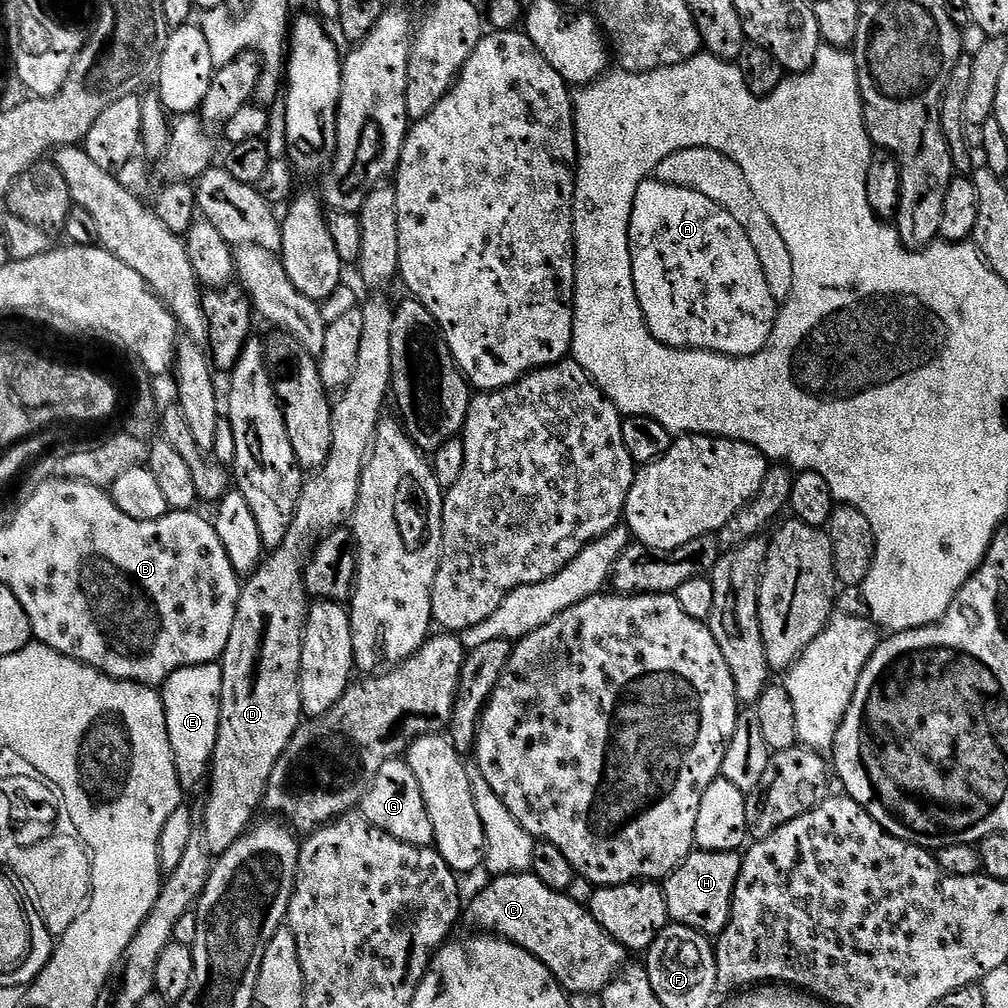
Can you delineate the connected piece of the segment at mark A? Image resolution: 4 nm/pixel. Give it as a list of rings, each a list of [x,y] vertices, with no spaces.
[[[655,178],[643,180],[634,194],[632,213],[630,214],[630,226],[628,227],[628,245],[630,246],[630,258],[632,259],[632,273],[634,274],[634,290],[638,294],[640,309],[644,320],[648,323],[648,332],[658,342],[662,342],[671,348],[686,348],[697,352],[719,352],[721,356],[752,356],[760,352],[768,342],[768,335],[772,333],[772,326],[776,322],[778,311],[777,301],[772,298],[764,271],[758,262],[758,256],[754,254],[754,246],[750,238],[738,226],[738,222],[722,206],[710,202],[706,194],[698,194],[689,188],[667,184]]]

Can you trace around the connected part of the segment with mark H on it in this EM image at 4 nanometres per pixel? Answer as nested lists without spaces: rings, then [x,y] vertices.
[[[693,850],[663,881],[664,901],[669,917],[676,924],[685,924],[709,938],[719,937],[732,912],[732,895],[740,877],[742,856],[735,852]]]

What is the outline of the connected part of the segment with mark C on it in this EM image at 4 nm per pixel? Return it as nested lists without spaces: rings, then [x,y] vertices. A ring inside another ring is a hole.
[[[531,871],[510,873],[489,879],[489,884],[466,904],[466,920],[473,924],[475,931],[480,934],[499,936],[526,950],[534,958],[538,958],[554,974],[560,987],[569,993],[603,993],[604,988],[612,983],[617,974],[625,967],[626,949],[620,945],[600,923],[592,917],[591,911],[584,908],[576,900],[571,900],[568,894],[556,892],[549,886],[543,885]]]

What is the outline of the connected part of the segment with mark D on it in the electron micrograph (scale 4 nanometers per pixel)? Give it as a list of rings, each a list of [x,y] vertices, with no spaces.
[[[374,294],[365,305],[361,307],[362,312],[362,335],[361,344],[358,345],[358,362],[354,366],[354,374],[350,378],[350,382],[339,393],[340,401],[335,401],[332,410],[332,449],[326,458],[326,462],[315,474],[309,475],[304,482],[304,488],[300,491],[298,498],[298,506],[292,515],[290,526],[286,530],[286,538],[282,538],[279,548],[271,549],[270,555],[261,563],[260,567],[243,581],[240,589],[240,597],[238,598],[238,610],[234,614],[234,630],[230,630],[230,642],[226,642],[226,650],[222,657],[222,692],[220,696],[221,716],[218,722],[217,744],[213,748],[213,754],[210,765],[210,782],[212,785],[208,788],[208,802],[203,805],[204,819],[202,828],[204,828],[203,843],[206,845],[209,853],[219,854],[230,850],[230,846],[234,846],[249,831],[248,823],[252,820],[252,815],[256,812],[256,807],[261,807],[264,791],[268,785],[270,774],[274,770],[274,766],[278,762],[278,758],[286,750],[286,746],[290,742],[290,738],[294,738],[294,734],[299,730],[302,723],[302,698],[300,697],[300,663],[302,662],[302,642],[304,641],[304,621],[308,619],[308,610],[310,607],[310,597],[308,591],[304,588],[304,573],[302,565],[309,559],[310,553],[320,543],[322,537],[341,527],[349,519],[354,510],[355,502],[358,500],[358,488],[360,476],[363,474],[363,468],[369,449],[372,446],[372,437],[375,434],[376,424],[382,417],[384,408],[384,395],[389,395],[392,386],[391,372],[391,356],[390,356],[390,334],[392,334],[393,316],[395,307],[392,302],[384,297],[384,294]]]

